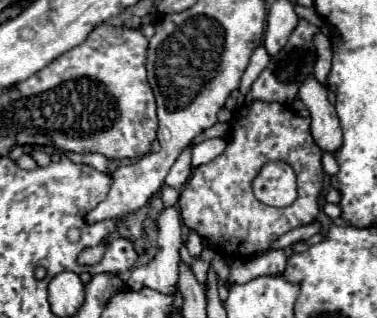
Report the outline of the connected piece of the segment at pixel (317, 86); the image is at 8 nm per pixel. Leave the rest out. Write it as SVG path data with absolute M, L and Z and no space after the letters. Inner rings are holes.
M308 76L304 84L300 84L298 98L306 104L310 118L312 118L312 136L314 142L328 152L336 152L342 142L342 132L340 132L340 122L336 116L336 108L330 104L326 96L328 88L320 84L314 76Z

